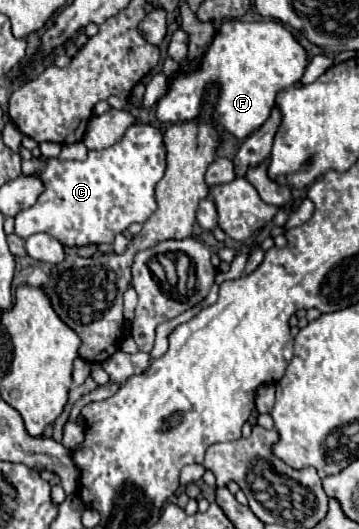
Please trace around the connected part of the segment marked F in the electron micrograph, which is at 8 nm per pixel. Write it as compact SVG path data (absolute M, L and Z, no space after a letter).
M227 20L219 26L215 40L205 54L203 66L193 74L179 72L173 76L169 92L157 102L157 118L169 124L197 118L203 88L207 88L211 82L219 82L221 94L213 116L229 134L237 138L247 138L265 124L277 94L299 82L307 66L309 56L305 48L283 24L275 20Z

